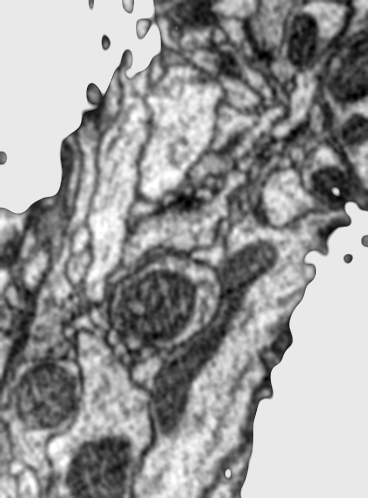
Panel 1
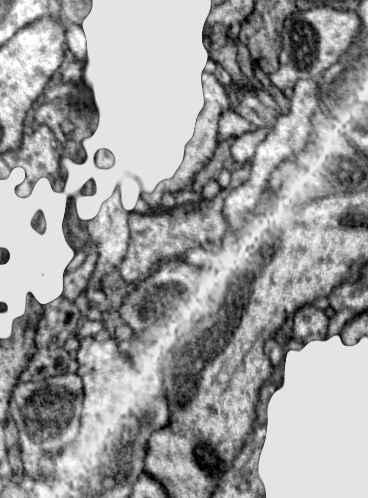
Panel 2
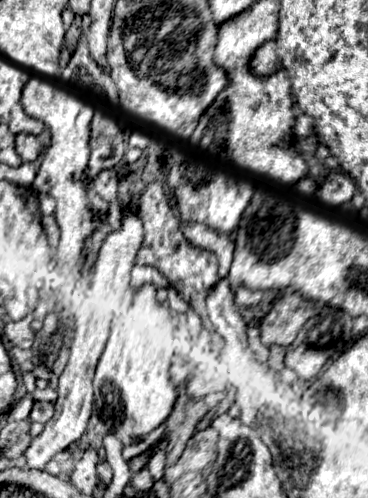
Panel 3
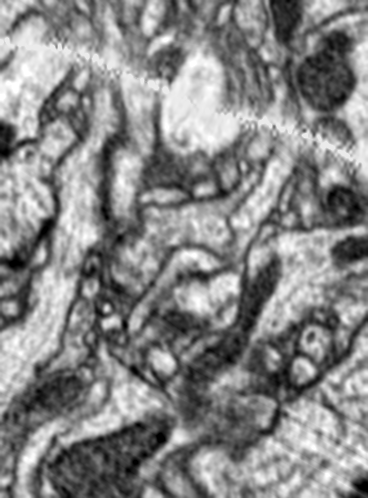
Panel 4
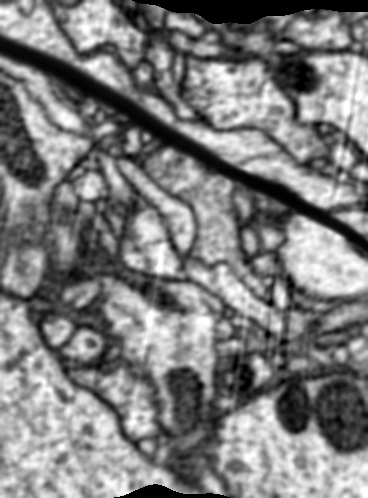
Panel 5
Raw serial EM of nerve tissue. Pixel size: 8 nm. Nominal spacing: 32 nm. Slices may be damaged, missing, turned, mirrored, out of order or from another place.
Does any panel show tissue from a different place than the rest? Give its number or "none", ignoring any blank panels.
none

